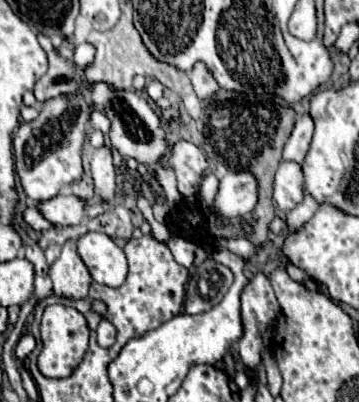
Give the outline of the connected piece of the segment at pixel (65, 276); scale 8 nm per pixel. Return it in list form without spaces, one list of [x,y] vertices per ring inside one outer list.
[[[67,241],[63,245],[61,257],[51,265],[49,277],[53,281],[53,293],[57,297],[67,297],[73,301],[87,297],[87,291],[93,279],[77,253],[75,241]]]

